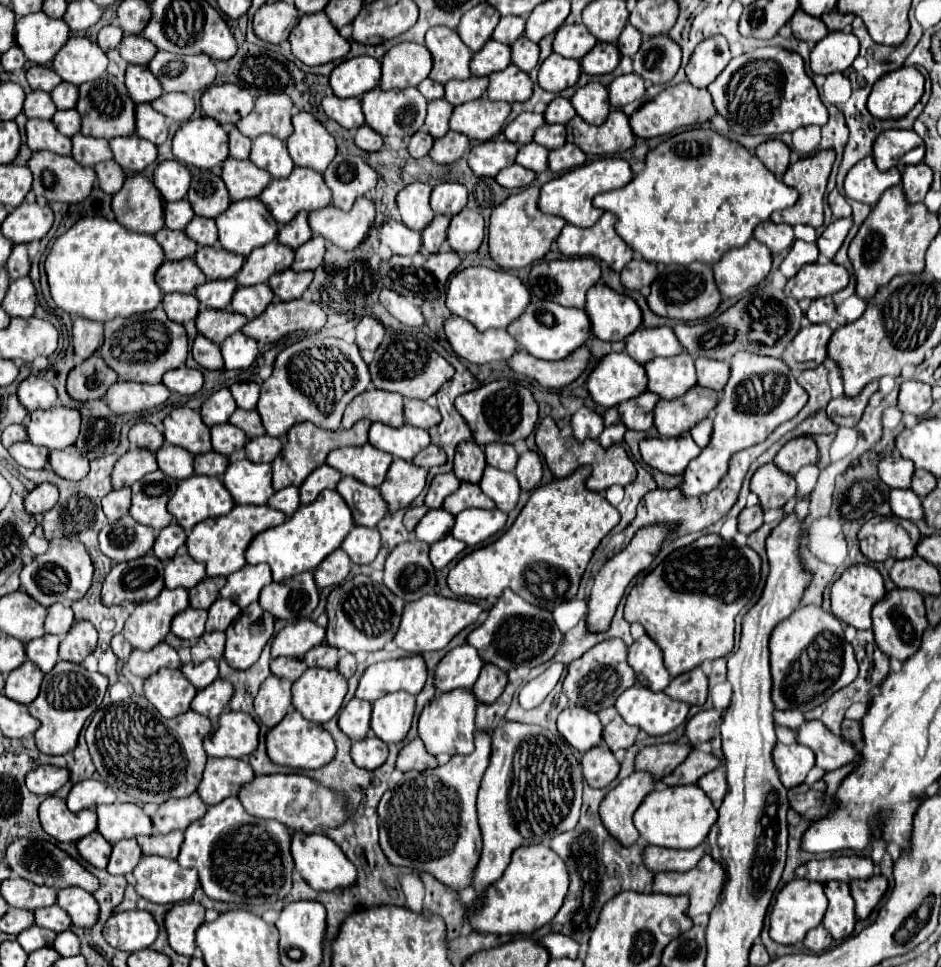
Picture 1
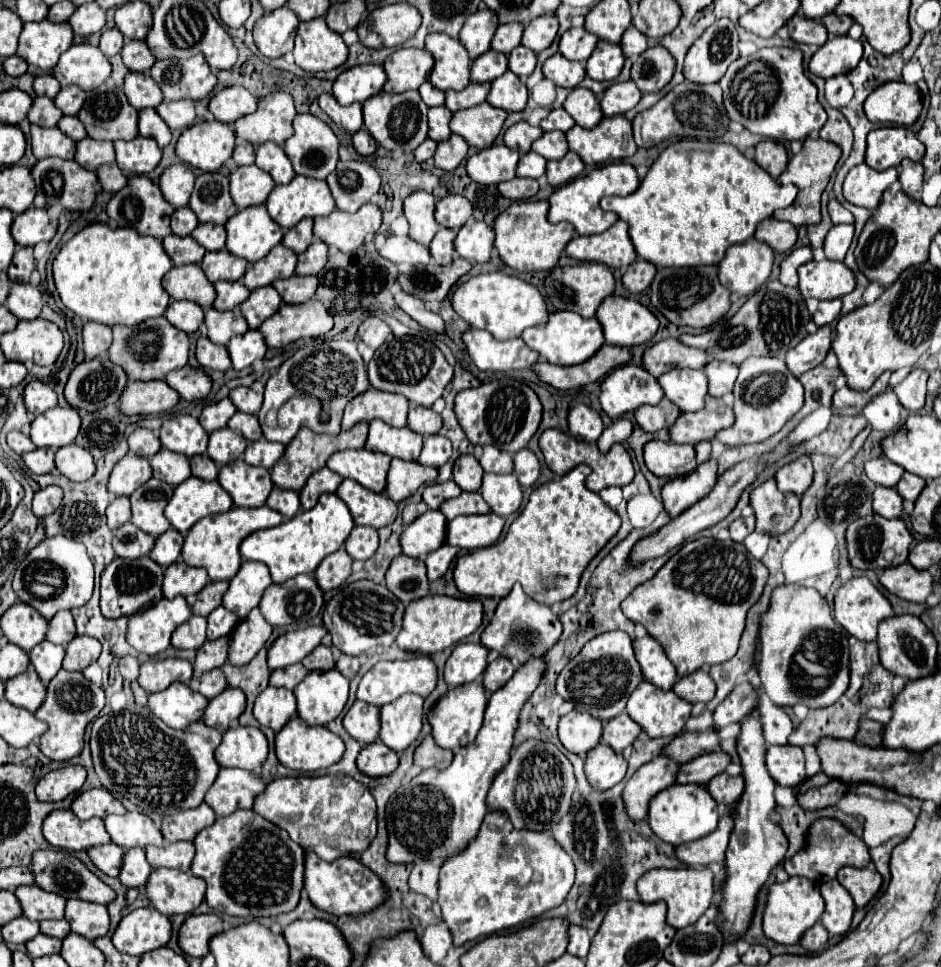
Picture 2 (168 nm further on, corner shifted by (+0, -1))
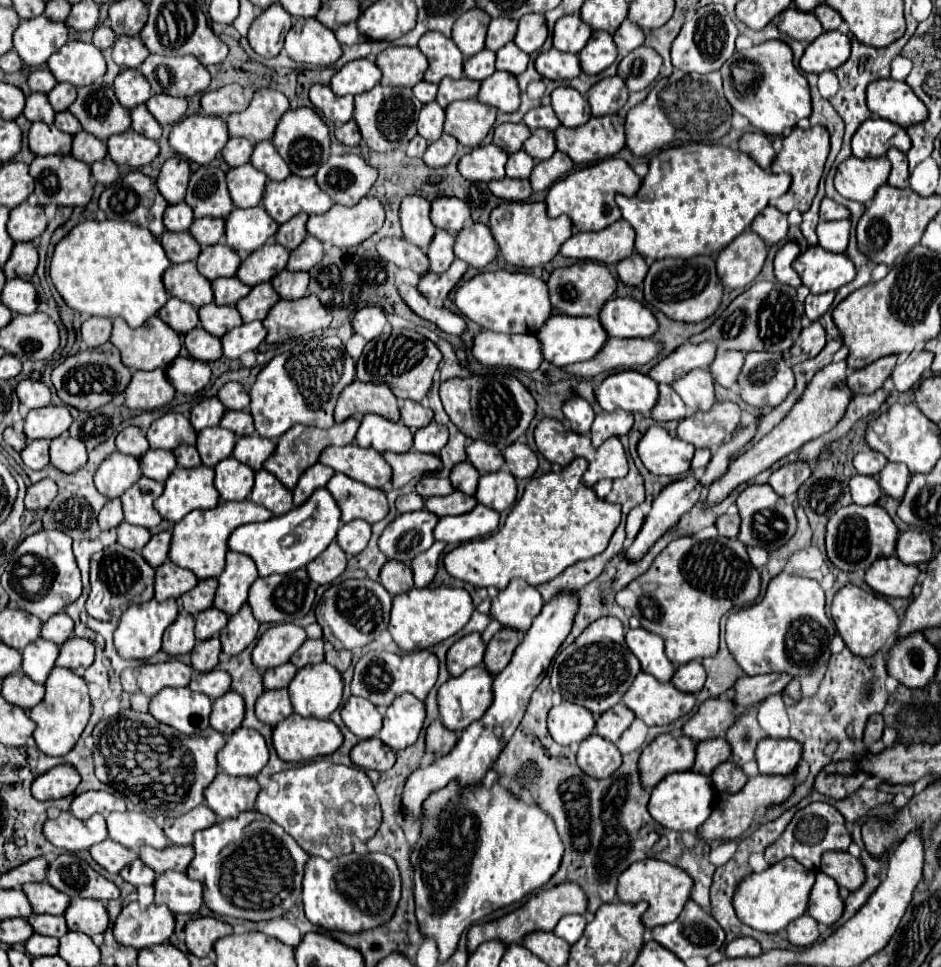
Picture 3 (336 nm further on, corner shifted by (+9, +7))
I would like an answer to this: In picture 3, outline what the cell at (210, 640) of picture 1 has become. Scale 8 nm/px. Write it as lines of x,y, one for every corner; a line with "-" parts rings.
217,635
211,639
205,639
205,641
197,641
191,651
193,669
197,669
201,673
215,669
215,665
219,663
219,653
221,653
221,641

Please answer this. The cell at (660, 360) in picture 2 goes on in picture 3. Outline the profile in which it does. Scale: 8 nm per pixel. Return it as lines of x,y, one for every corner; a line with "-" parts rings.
683,343
665,359
661,359
655,367
651,367
649,377
657,383
671,383
691,369
707,369
715,357
715,351
715,343

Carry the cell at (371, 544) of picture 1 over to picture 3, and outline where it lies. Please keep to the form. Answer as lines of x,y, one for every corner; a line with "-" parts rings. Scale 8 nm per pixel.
355,519
355,521
351,521
351,523
345,523
345,525
339,529
339,533
337,533
335,539
337,539
339,547
341,547
349,557
353,557
353,555
361,553
361,551
367,547
367,543
369,543
369,539
371,539
371,525
363,523
361,519

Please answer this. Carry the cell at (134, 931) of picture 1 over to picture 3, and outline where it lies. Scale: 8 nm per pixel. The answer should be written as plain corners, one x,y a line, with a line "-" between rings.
137,901
129,903
117,915
113,937
125,947
151,947
167,943
175,927
175,917
163,905
141,907

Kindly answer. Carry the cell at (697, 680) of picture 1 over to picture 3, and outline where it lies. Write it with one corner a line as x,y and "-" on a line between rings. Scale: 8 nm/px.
697,661
685,663
685,665
681,665
681,667
675,671
671,683
673,683
677,689
681,689
681,691
699,693
699,691
703,689
703,685
705,685
705,669
703,669
703,665
697,663

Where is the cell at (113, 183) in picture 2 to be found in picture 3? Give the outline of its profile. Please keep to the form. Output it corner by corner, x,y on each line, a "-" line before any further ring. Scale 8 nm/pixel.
105,157
103,161
93,163
91,165
91,173
93,173
95,181
99,181
103,185
111,185
119,177
119,169
117,169
117,165
109,157

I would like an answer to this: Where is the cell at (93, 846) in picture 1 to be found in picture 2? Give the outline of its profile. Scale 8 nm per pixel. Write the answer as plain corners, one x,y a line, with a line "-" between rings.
114,843
108,845
100,845
100,847
92,847
92,851
88,851
92,863
106,875
110,877
118,877
120,873
120,865
122,865
122,857
124,857
124,849
116,847

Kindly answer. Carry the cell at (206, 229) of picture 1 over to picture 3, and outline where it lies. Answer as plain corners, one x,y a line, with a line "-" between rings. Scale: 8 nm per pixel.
215,217
195,219
195,223
191,223
189,233
197,239
197,243
201,247
215,245
215,243
219,243
219,239
225,233
225,221
223,219
215,219

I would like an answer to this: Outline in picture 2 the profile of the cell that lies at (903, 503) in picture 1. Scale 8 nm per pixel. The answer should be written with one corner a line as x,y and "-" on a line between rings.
876,487
872,493
872,507
874,513
882,515
882,517
900,517
902,513
902,497
898,495
896,489
888,489
888,487

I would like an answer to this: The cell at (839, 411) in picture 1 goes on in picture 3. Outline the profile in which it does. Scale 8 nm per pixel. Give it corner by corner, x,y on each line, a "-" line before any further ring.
887,355
887,357
881,357
877,361
873,361
871,365
859,369
859,371
853,371
847,379
845,379
845,385
849,387
849,391
853,391
853,395
861,395
861,393
873,393
877,391
883,381
891,375
893,367
895,367
895,361
897,357
895,355

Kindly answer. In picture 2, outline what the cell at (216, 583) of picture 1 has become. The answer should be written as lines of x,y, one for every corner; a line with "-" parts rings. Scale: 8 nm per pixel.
228,581
208,583
208,587
204,587
204,591
200,591
196,595
196,603
192,607
192,613
208,617
216,607
222,605
222,597
224,597
226,589
228,589

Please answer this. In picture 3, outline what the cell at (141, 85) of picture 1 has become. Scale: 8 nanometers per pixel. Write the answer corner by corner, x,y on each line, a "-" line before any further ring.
123,69
115,77
115,95
123,107
133,109
151,97
151,87
139,69

